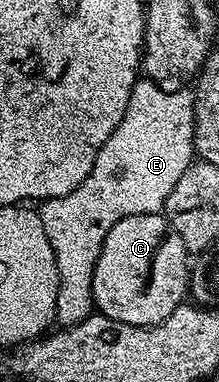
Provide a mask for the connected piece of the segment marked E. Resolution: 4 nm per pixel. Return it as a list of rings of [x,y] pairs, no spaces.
[[[136,81],[129,96],[129,104],[125,108],[125,116],[121,116],[121,124],[117,124],[109,140],[105,140],[105,144],[97,152],[89,176],[85,176],[85,180],[81,180],[81,184],[73,192],[60,198],[48,198],[38,207],[41,224],[45,224],[45,236],[49,236],[49,244],[57,260],[59,287],[55,317],[64,327],[75,326],[92,313],[93,272],[105,236],[109,236],[109,228],[113,228],[117,220],[125,220],[125,216],[160,213],[164,209],[166,198],[173,192],[182,174],[190,168],[195,157],[194,97],[186,89],[165,92],[153,81]]]

